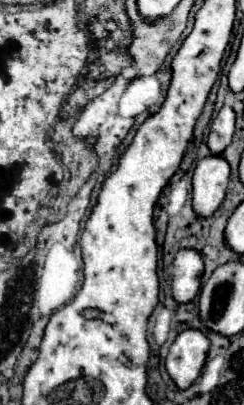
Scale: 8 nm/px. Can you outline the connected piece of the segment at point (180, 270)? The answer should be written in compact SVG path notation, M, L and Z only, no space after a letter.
M179 250L173 264L175 264L173 282L171 282L173 300L179 304L187 304L199 294L203 258L195 250Z

